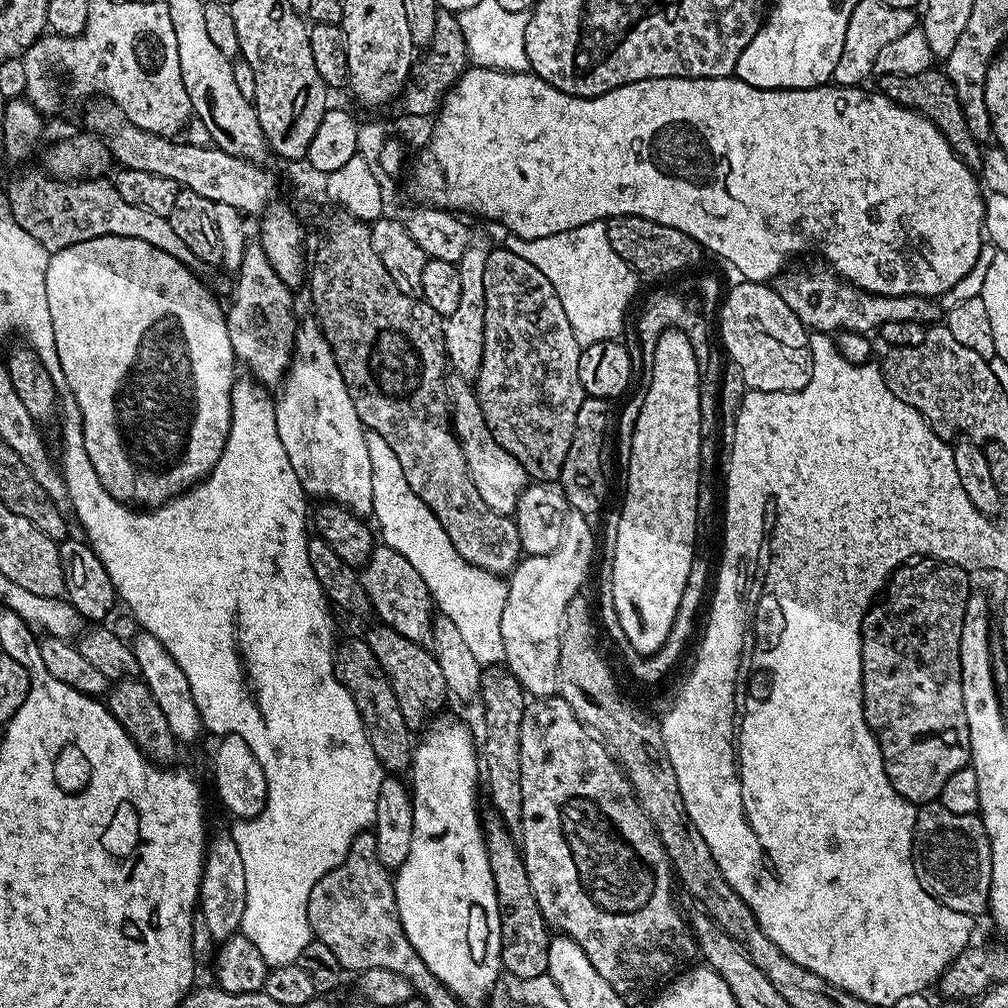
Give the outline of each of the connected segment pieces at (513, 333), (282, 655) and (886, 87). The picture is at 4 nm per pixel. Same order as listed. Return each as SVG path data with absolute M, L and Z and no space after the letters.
M503 246L493 247L492 253L486 258L486 274L482 274L482 282L486 285L486 342L482 350L482 366L474 377L474 391L484 415L484 424L492 431L496 441L527 470L533 481L559 481L560 471L566 462L566 454L570 454L570 442L574 442L574 422L578 422L578 406L582 406L582 402L586 399L586 393L580 381L581 341L576 339L574 330L570 326L570 318L566 318L566 310L562 310L562 302L558 302L558 294L550 278L546 278L546 274L542 274L538 266L530 266L526 258L518 258L518 254L514 254L509 248Z
M251 378L237 379L232 385L232 421L230 434L226 438L226 446L222 450L222 458L214 466L207 480L201 480L189 492L175 496L167 504L151 510L133 510L125 501L114 500L102 486L94 466L90 466L90 454L86 454L84 445L84 427L82 414L78 412L78 402L74 399L67 401L69 416L64 420L64 481L68 491L68 502L77 520L84 527L83 535L87 543L96 552L96 557L106 566L110 574L110 582L114 582L122 604L132 611L134 619L140 623L143 631L154 634L158 642L162 642L182 666L182 674L186 674L186 682L190 682L190 694L194 694L194 702L198 706L198 714L203 727L216 732L217 737L238 734L246 746L258 758L258 766L262 766L262 774L266 774L266 807L255 820L236 820L234 835L238 854L242 858L242 866L246 866L246 914L242 914L240 932L262 954L269 969L286 968L289 964L297 963L301 948L310 941L308 927L308 892L314 890L318 878L330 874L346 858L354 838L360 832L369 831L375 825L378 810L378 794L382 782L386 779L384 768L378 762L370 742L366 738L366 730L362 726L362 718L358 714L358 706L354 706L354 698L340 684L336 676L336 661L334 659L334 643L332 644L332 615L328 599L324 597L318 578L314 578L314 570L308 557L308 541L310 539L310 508L309 497L298 482L298 474L294 474L294 466L286 460L286 446L282 446L282 438L278 438L276 425L276 406L271 397L264 396L263 385Z
M931 67L922 74L886 74L879 77L878 83L880 83L878 84L879 91L883 92L886 98L890 98L903 108L914 110L930 120L933 126L944 135L946 142L950 142L950 146L964 161L967 168L979 169L982 148L974 138L974 134L970 134L970 126L966 126L966 114L962 114L958 94L954 94L954 86L950 82L947 72Z

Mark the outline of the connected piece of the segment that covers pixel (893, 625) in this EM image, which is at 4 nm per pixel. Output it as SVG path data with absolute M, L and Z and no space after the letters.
M920 558L915 562L900 565L888 580L878 603L869 608L860 627L860 653L862 654L862 702L864 703L864 717L874 734L884 759L884 769L898 794L904 800L917 806L931 804L939 797L942 786L946 786L946 778L958 770L969 767L972 759L970 750L970 726L966 726L966 705L962 702L962 622L966 618L966 602L973 595L974 588L968 585L969 573L956 564L949 564L947 560L933 560Z

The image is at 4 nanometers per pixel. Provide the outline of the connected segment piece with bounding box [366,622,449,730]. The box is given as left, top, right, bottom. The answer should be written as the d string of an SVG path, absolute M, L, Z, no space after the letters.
M376 622L373 625L366 633L366 639L370 650L374 650L374 658L378 658L382 670L388 676L394 698L398 698L398 707L402 709L402 718L406 718L409 728L423 729L443 706L444 696L449 695L446 678L442 678L436 657L425 645L410 642L410 638L402 638L402 634L398 634L398 630L389 624Z

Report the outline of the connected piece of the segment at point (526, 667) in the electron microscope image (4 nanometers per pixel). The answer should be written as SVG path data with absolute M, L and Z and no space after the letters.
M575 510L569 511L566 522L564 523L564 537L558 546L558 550L554 550L550 554L542 554L541 556L524 556L512 569L507 577L508 597L506 598L506 606L502 606L502 646L504 647L504 664L509 668L511 679L515 681L519 687L523 688L525 693L532 698L543 698L545 696L557 695L560 686L560 635L564 633L564 615L566 614L566 606L570 606L570 598L574 598L581 591L580 588L584 584L584 579L588 576L588 571L593 571L594 561L598 556L598 540L596 544L596 536L592 533L592 528L588 525L589 517L583 512Z

